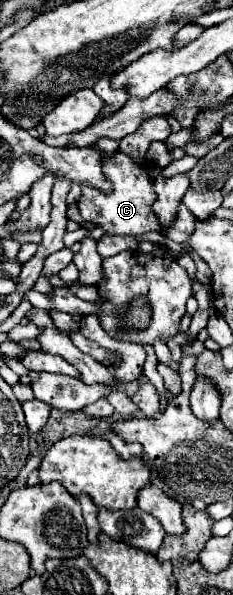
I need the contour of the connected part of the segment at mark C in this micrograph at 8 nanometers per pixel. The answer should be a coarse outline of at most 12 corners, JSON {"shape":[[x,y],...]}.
{"shape":[[103,155],[111,193],[81,185],[85,223],[107,235],[159,232],[145,165]]}

